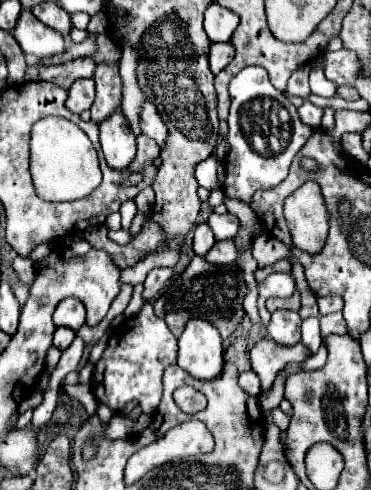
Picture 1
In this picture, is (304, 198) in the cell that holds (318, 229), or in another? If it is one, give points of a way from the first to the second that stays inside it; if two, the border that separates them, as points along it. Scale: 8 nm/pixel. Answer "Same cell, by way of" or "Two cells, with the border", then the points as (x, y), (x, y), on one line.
Same cell, by way of (315, 214)

